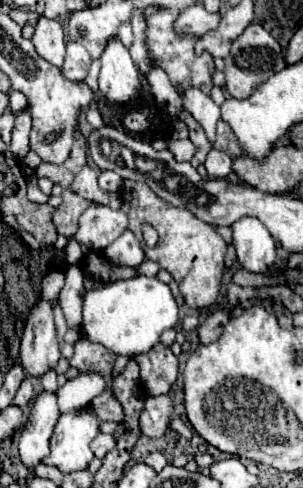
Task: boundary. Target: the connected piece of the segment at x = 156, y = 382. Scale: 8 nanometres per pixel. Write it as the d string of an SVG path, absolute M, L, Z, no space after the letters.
M156 342L152 350L138 354L136 364L140 366L140 378L148 396L168 394L178 376L178 360L168 346Z

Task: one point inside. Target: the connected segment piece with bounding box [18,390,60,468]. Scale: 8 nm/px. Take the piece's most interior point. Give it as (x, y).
(33, 445)

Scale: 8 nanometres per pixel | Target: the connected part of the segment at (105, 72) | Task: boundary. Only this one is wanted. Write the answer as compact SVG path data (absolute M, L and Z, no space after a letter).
M118 36L110 38L102 56L100 70L100 92L112 104L128 104L140 96L142 80L140 72L132 62L130 50L122 44Z

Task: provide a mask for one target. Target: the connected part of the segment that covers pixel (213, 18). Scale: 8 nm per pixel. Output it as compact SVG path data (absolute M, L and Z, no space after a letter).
M190 6L180 12L180 16L174 22L174 32L180 36L204 36L208 30L216 28L220 22L220 14L208 14L204 6Z

